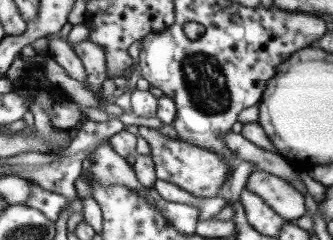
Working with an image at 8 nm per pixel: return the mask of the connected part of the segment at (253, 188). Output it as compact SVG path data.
M256 170L247 178L245 188L262 198L286 221L294 222L306 213L304 195L279 176Z

